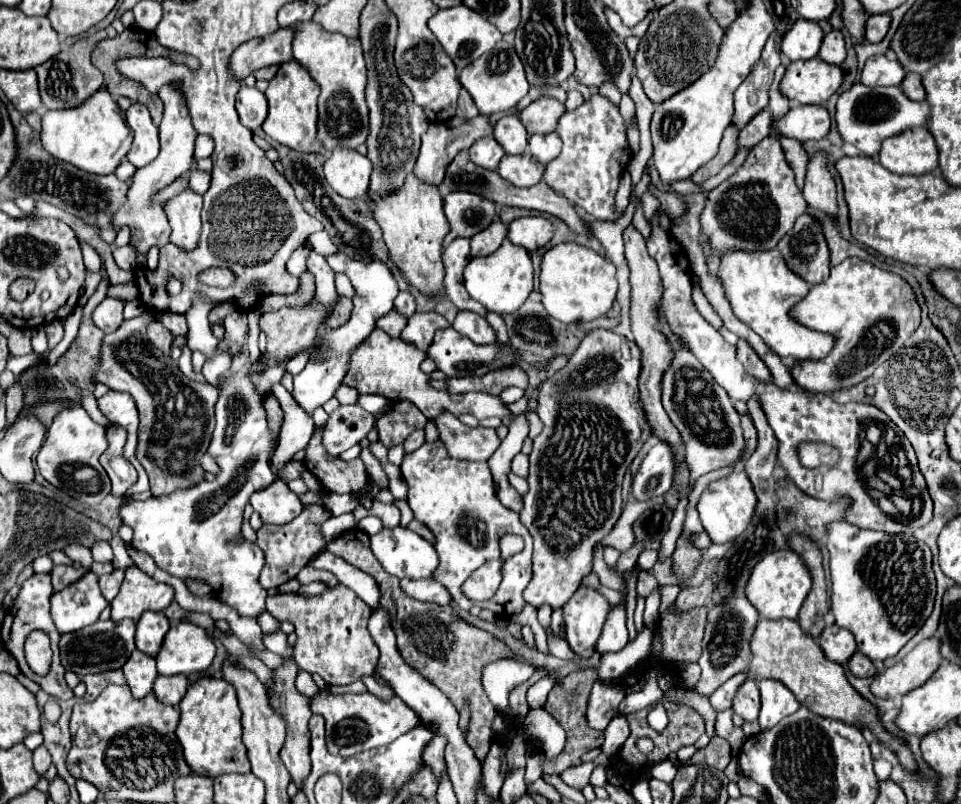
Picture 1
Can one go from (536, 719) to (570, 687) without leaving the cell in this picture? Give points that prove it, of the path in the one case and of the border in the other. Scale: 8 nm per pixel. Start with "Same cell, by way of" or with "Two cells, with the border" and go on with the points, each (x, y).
Two cells, with the border (543, 708), (564, 728), (566, 734), (564, 749), (562, 749), (558, 756), (549, 758), (544, 755)

